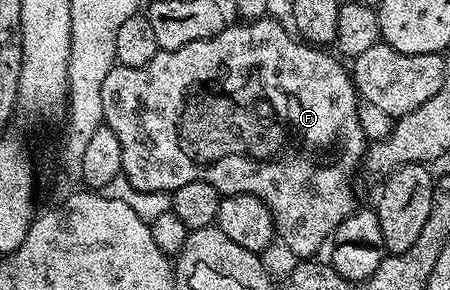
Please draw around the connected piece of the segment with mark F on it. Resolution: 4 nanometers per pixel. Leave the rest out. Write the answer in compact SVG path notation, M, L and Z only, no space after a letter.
M270 18L252 20L250 22L232 23L217 33L213 38L205 38L197 42L189 42L178 48L176 52L159 51L145 66L125 66L119 64L109 70L104 84L101 86L101 110L106 128L117 134L117 142L121 144L122 175L137 190L146 192L169 192L185 186L185 182L200 180L209 182L220 194L236 196L249 194L261 198L265 206L271 211L275 223L276 237L292 252L295 258L311 258L316 255L319 247L326 245L331 235L349 218L349 214L357 211L355 192L351 189L351 171L362 165L365 153L369 147L369 140L364 135L362 124L359 121L360 97L355 91L355 82L352 75L338 64L340 61L334 55L322 52L311 44L302 44L292 33L286 32L278 22Z

